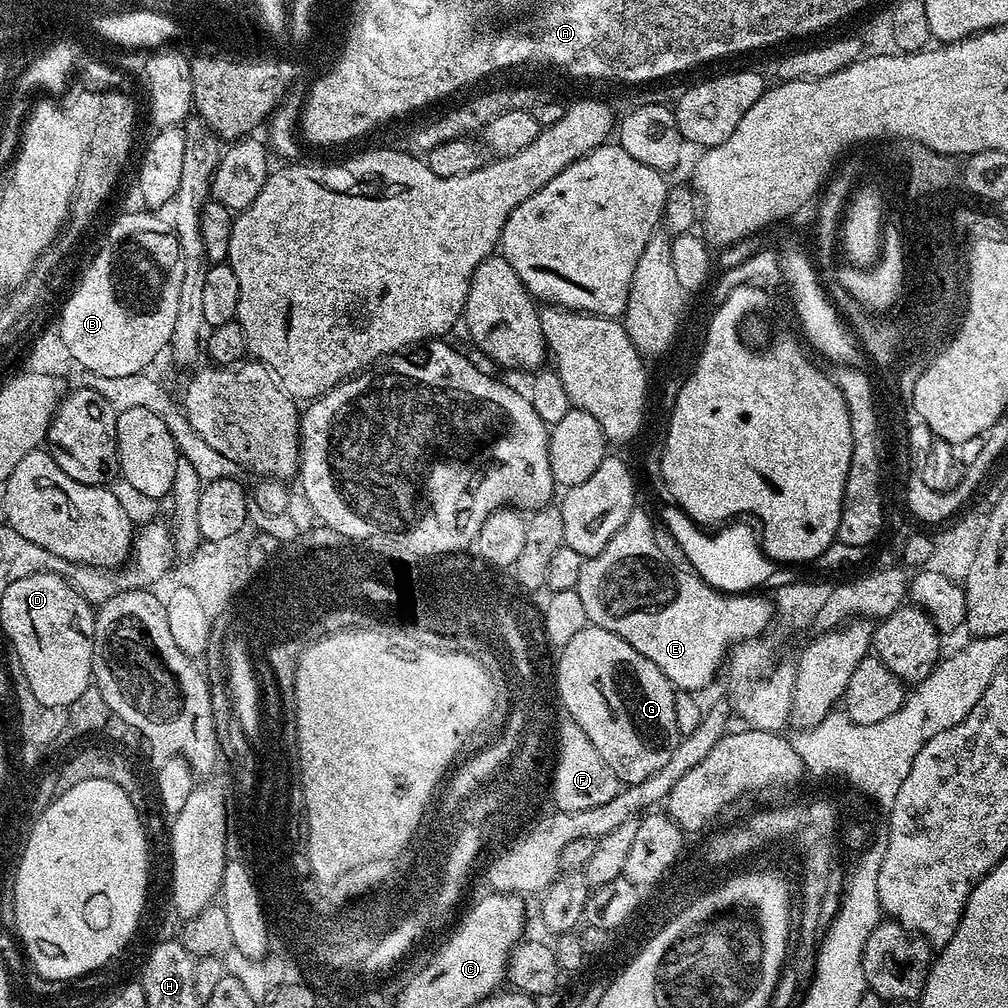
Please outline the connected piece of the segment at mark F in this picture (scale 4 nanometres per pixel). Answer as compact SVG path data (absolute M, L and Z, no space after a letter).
M564 722L558 728L558 751L555 754L555 769L551 777L550 796L557 809L562 812L588 810L590 807L602 806L610 801L622 789L622 782L602 762L602 754L594 750L594 742L571 722Z

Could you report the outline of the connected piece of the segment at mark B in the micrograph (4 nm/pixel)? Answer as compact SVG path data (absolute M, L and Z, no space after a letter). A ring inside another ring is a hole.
M124 210L108 228L96 257L80 276L72 297L64 304L58 323L62 342L74 358L82 362L86 371L93 371L108 378L138 374L147 364L169 347L174 318L177 317L178 294L181 293L184 272L179 240L171 226L152 210Z

